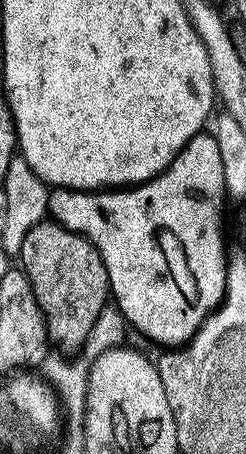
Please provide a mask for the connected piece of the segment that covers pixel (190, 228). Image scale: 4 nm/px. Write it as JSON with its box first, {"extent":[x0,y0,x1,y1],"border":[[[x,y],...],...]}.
{"extent":[48,130,228,346],"border":[[[201,130],[197,136],[190,138],[190,142],[186,142],[186,146],[175,156],[172,164],[164,172],[153,177],[147,183],[121,187],[119,190],[80,191],[72,188],[52,188],[48,193],[48,211],[51,219],[56,223],[80,236],[85,236],[100,251],[100,256],[108,271],[111,299],[127,323],[133,329],[136,327],[146,339],[153,340],[156,344],[183,346],[192,339],[195,332],[204,325],[204,319],[211,312],[216,311],[220,306],[220,301],[224,299],[224,286],[228,277],[228,256],[226,251],[224,252],[224,200],[226,201],[224,167],[222,166],[222,156],[218,154],[218,142],[207,131]]]}

